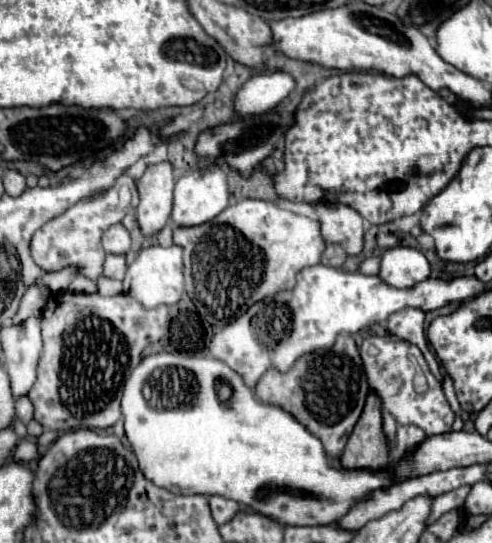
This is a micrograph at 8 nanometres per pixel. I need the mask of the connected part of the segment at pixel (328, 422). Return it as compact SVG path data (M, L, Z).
M342 334L332 348L316 350L298 358L296 364L284 374L278 370L268 370L256 384L254 392L260 402L288 410L288 414L292 414L310 434L320 438L324 452L334 460L344 452L348 436L362 414L368 384L354 338Z

